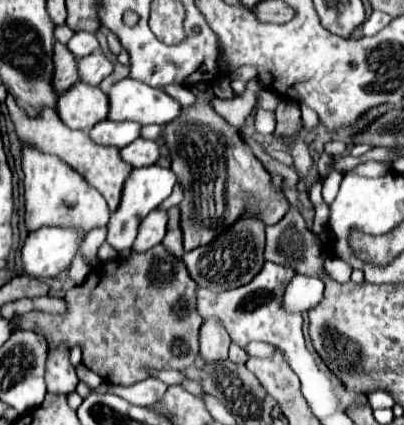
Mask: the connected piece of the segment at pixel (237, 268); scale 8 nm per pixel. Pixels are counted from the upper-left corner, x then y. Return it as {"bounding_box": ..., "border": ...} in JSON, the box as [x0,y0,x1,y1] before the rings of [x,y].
{"bounding_box":[182,194,266,290],"border":[[[244,194],[246,210],[242,216],[224,230],[224,234],[218,234],[210,244],[194,248],[182,256],[192,280],[198,286],[210,286],[220,290],[238,288],[242,284],[248,284],[264,266],[264,246],[266,246],[266,224],[260,220],[260,212],[254,208],[256,198],[252,194]]]}

